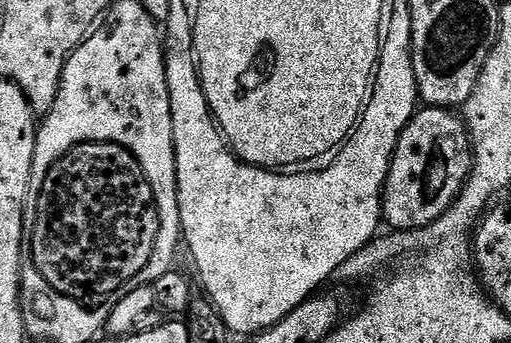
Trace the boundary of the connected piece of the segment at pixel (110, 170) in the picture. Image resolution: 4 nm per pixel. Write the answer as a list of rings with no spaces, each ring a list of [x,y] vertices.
[[[80,144],[80,146],[71,149],[64,158],[57,160],[48,172],[47,178],[44,179],[43,190],[37,199],[36,218],[31,224],[29,236],[31,252],[29,252],[29,256],[35,262],[36,269],[39,270],[39,274],[42,274],[43,280],[57,293],[63,294],[70,300],[85,302],[108,297],[105,295],[111,293],[114,295],[127,282],[131,282],[131,278],[135,278],[135,274],[139,274],[139,270],[143,270],[143,266],[147,266],[147,258],[151,258],[151,250],[155,250],[155,234],[159,234],[159,214],[153,201],[153,191],[137,159],[126,148],[120,147],[118,144]]]

